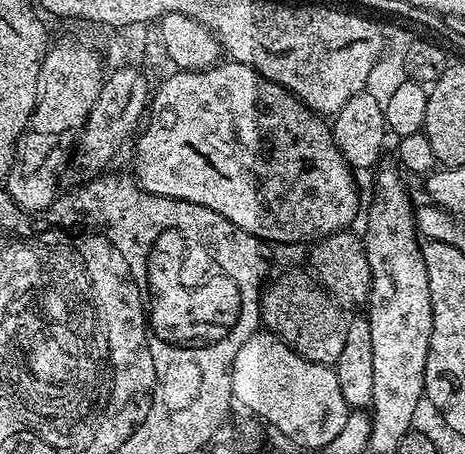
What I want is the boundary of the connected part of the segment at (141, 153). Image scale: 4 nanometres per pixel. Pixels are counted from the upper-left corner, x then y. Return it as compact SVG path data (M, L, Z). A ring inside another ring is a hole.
M225 59L204 69L173 71L173 74L158 89L156 86L152 94L151 104L147 109L147 120L135 141L137 150L133 153L131 173L137 184L149 193L207 207L218 213L222 219L231 222L237 229L247 231L266 243L272 243L272 241L278 241L281 245L293 245L296 241L313 243L322 237L331 236L332 233L348 230L352 226L349 224L356 219L357 212L361 209L361 197L357 194L357 181L353 178L356 177L354 170L350 169L349 164L343 159L339 147L335 147L332 128L326 122L324 125L321 121L324 120L312 109L307 108L293 93L267 80L263 75L259 75L259 71L255 71L249 65L244 65L241 61Z

